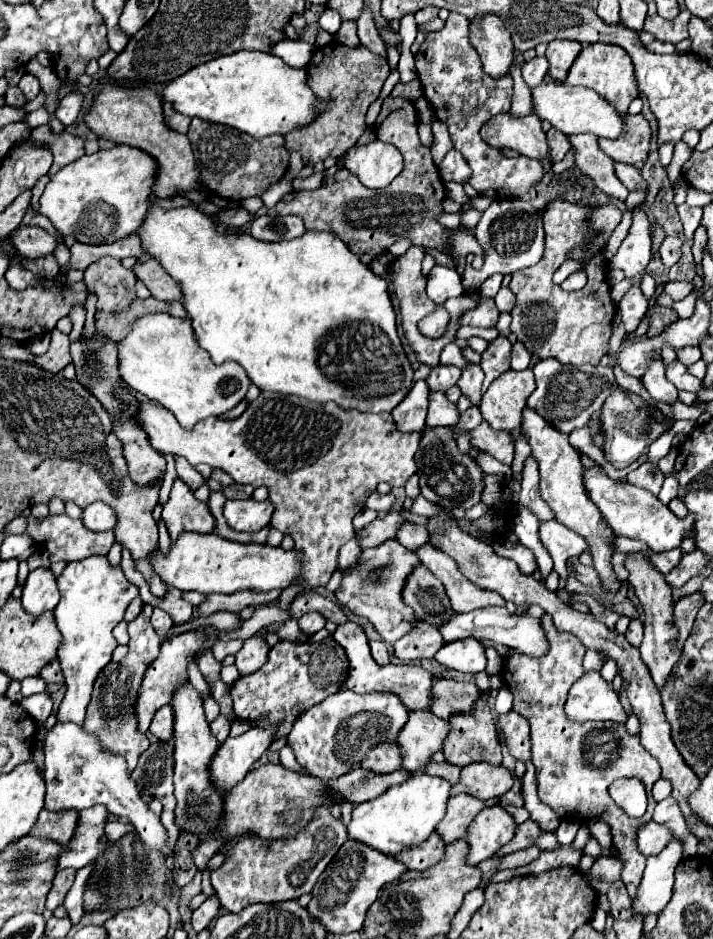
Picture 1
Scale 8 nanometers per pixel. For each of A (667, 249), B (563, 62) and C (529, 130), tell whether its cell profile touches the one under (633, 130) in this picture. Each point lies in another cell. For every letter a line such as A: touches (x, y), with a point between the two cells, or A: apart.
A: apart
B: apart
C: apart

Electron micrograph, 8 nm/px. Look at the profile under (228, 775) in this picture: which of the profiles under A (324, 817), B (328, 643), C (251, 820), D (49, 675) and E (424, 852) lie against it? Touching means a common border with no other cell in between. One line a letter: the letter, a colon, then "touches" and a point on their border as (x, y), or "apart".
A: apart
B: touches (268, 727)
C: touches (239, 782)
D: apart
E: apart

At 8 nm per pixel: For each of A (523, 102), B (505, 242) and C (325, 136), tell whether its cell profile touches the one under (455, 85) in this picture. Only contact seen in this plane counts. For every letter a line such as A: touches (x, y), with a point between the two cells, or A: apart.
A: touches (513, 91)
B: touches (509, 197)
C: apart

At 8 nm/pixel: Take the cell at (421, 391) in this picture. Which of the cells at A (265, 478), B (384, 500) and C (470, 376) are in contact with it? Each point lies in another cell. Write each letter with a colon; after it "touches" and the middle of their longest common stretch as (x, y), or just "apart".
A: touches (400, 429)
B: apart
C: apart

